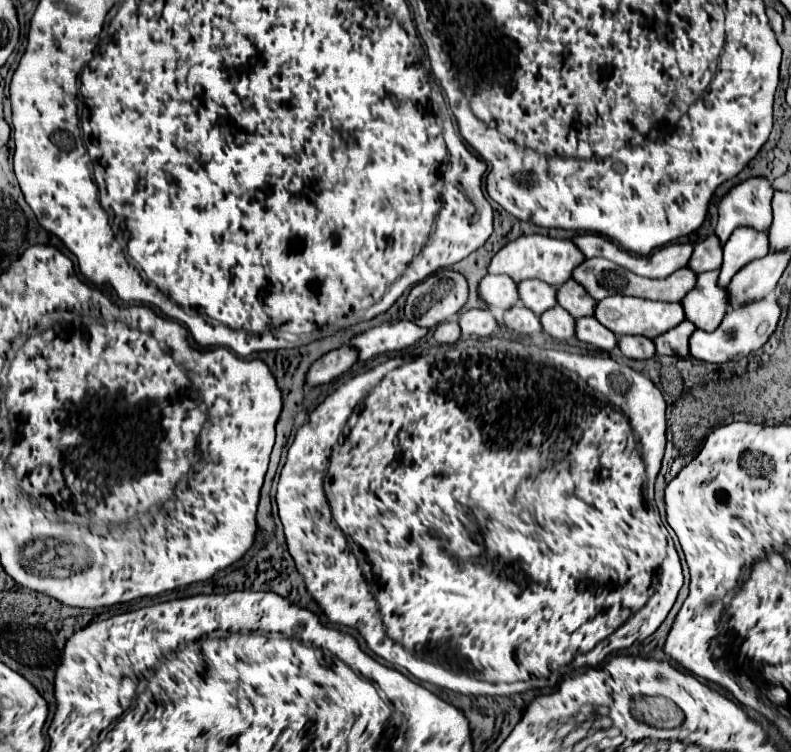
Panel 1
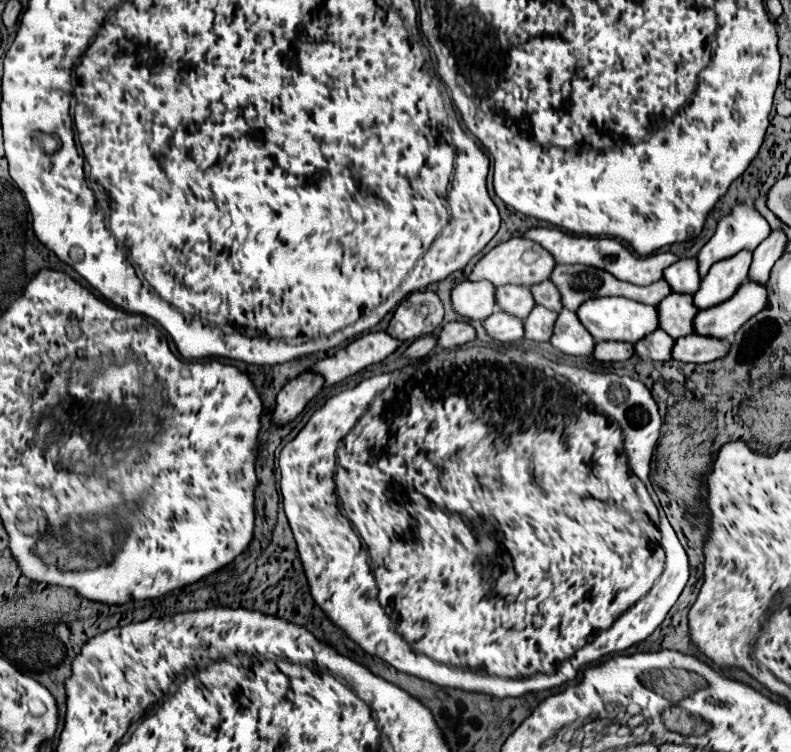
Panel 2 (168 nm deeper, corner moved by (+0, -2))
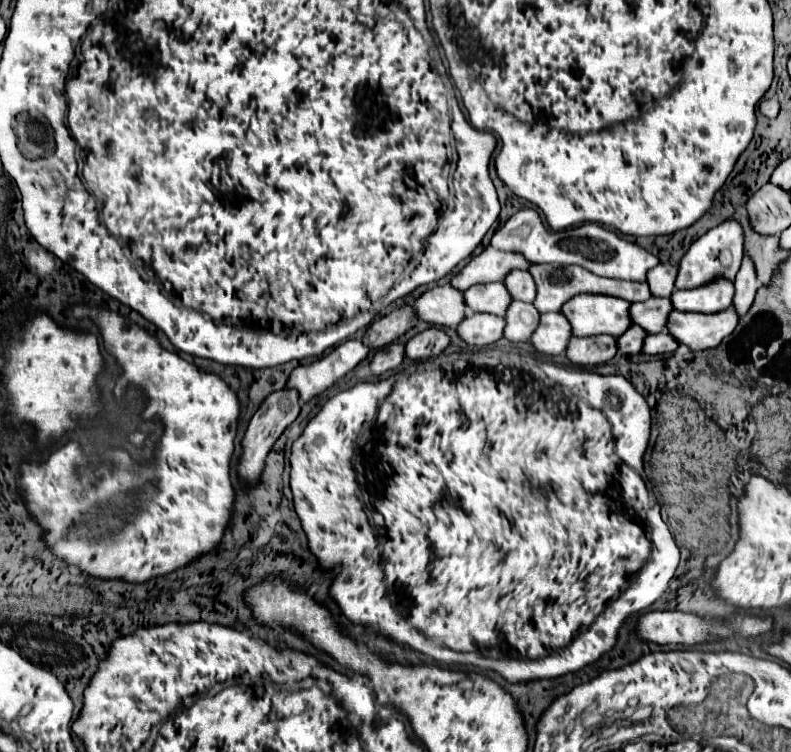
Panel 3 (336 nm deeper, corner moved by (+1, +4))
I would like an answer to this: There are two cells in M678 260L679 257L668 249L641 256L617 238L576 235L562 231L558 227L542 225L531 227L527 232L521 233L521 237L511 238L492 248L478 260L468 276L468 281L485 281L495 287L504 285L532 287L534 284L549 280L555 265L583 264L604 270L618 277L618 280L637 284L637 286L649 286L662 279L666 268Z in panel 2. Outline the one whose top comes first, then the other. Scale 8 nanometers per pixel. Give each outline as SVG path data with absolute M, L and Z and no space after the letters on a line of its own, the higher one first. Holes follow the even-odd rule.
M542 225L531 227L527 232L521 233L521 238L537 242L544 247L554 258L555 265L583 264L593 268L599 268L618 277L618 280L637 284L637 286L649 286L653 282L662 279L663 272L671 264L676 263L679 257L668 249L660 250L650 255L641 256L633 252L624 242L617 238L576 235L560 230L558 227Z
M517 237L501 242L483 258L480 258L472 272L470 272L468 281L485 281L486 283L493 284L495 287L504 285L532 287L534 284L549 280L554 267L554 258L544 247L539 246L537 242Z

